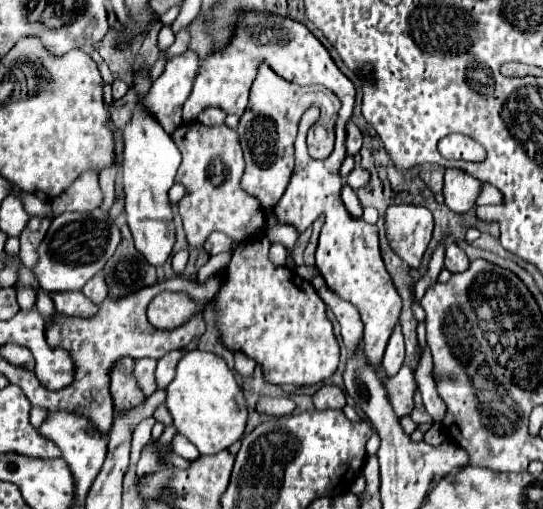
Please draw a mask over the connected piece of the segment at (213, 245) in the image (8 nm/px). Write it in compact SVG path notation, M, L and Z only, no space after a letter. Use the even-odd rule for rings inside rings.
M211 235L205 243L205 251L209 255L221 253L221 251L233 251L233 249L235 249L235 243L231 243L227 235Z

